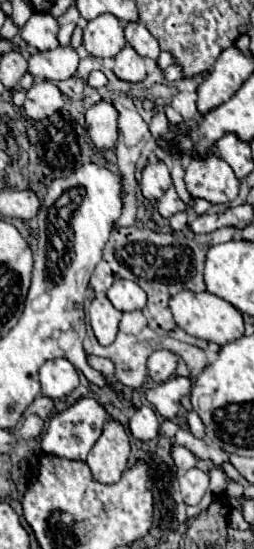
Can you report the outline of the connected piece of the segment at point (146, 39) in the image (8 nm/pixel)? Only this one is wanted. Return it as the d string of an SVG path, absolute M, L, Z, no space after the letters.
M127 23L125 39L141 57L149 57L149 59L159 57L159 43L143 23Z

